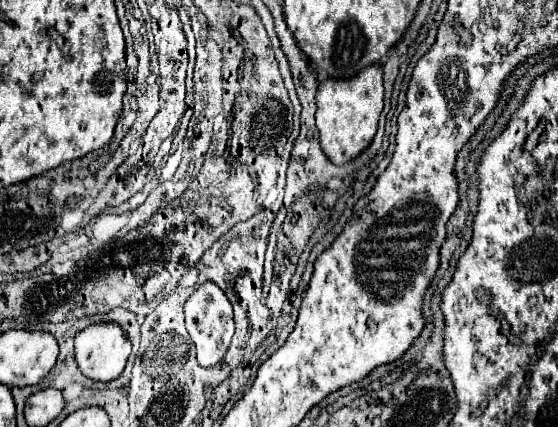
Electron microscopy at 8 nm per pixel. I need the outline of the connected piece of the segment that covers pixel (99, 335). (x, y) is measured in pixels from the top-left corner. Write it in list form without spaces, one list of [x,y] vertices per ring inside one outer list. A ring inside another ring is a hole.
[[[106,322],[106,324],[92,324],[88,328],[84,328],[82,332],[76,334],[76,362],[78,368],[84,376],[96,380],[96,382],[110,382],[116,380],[130,356],[130,340],[128,334],[114,322]]]

